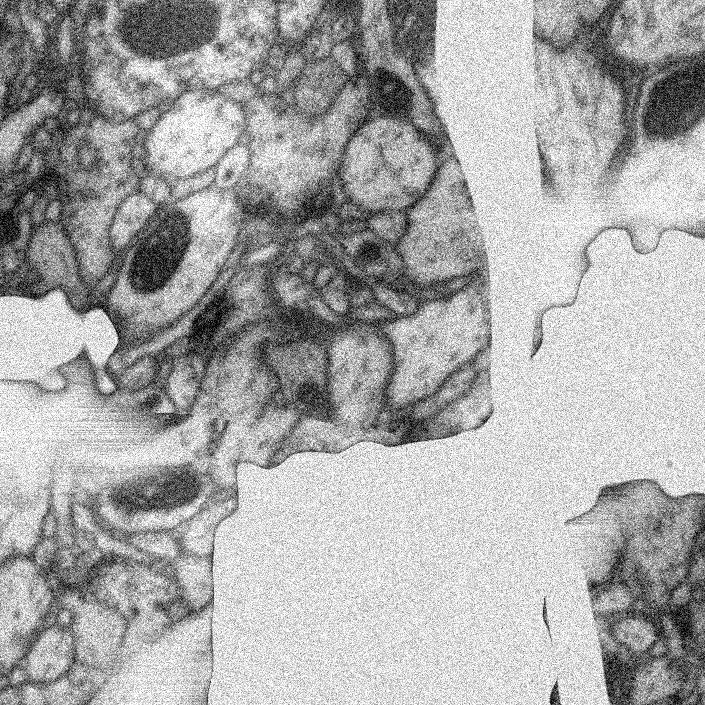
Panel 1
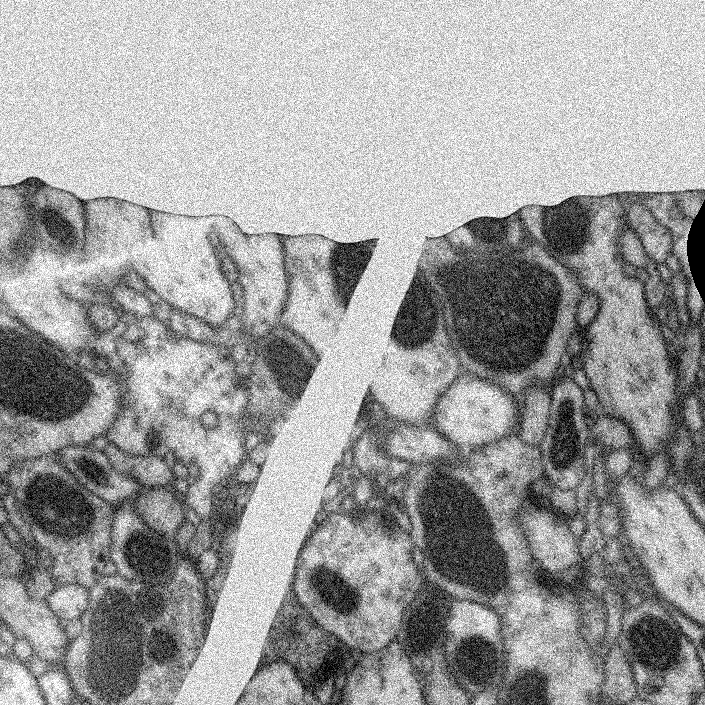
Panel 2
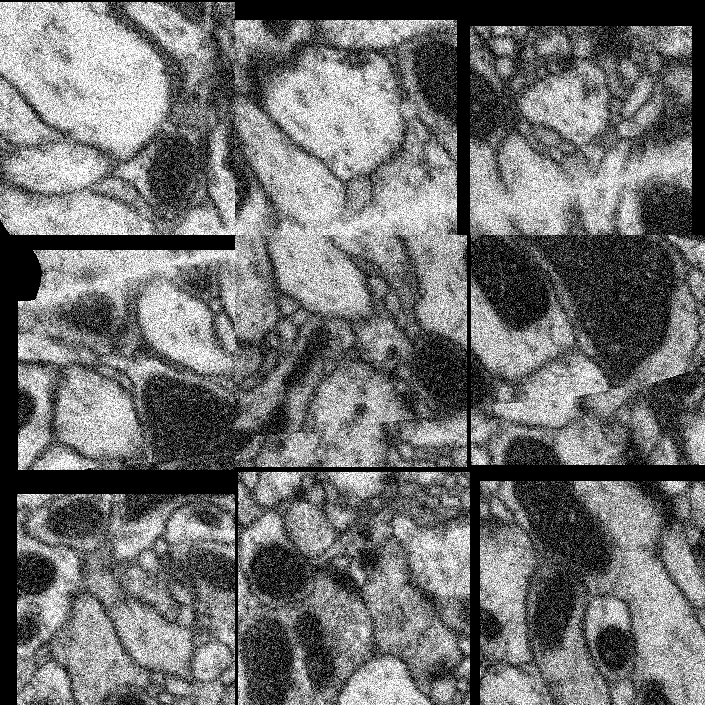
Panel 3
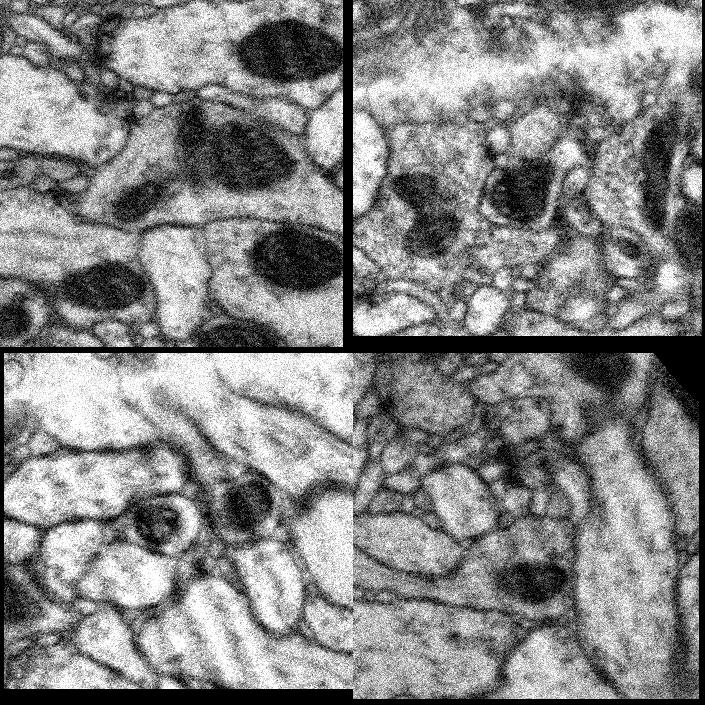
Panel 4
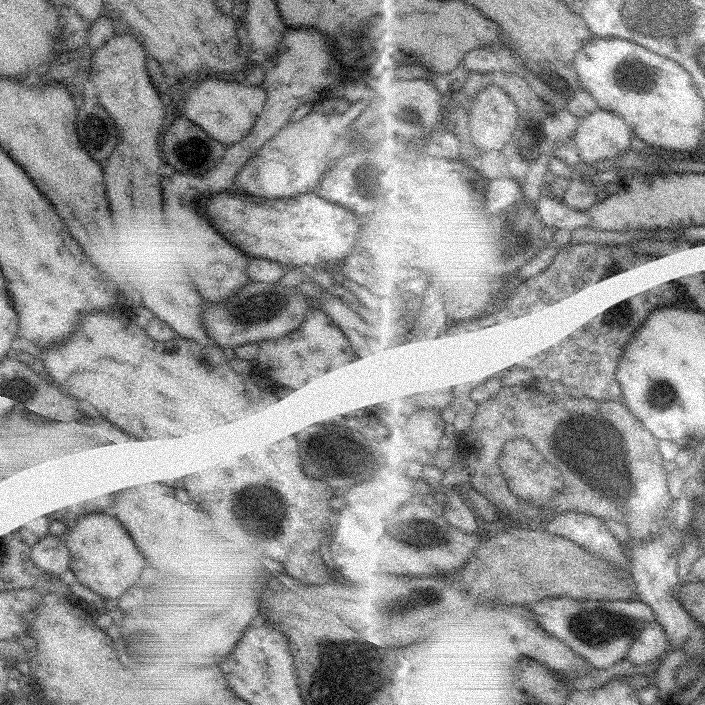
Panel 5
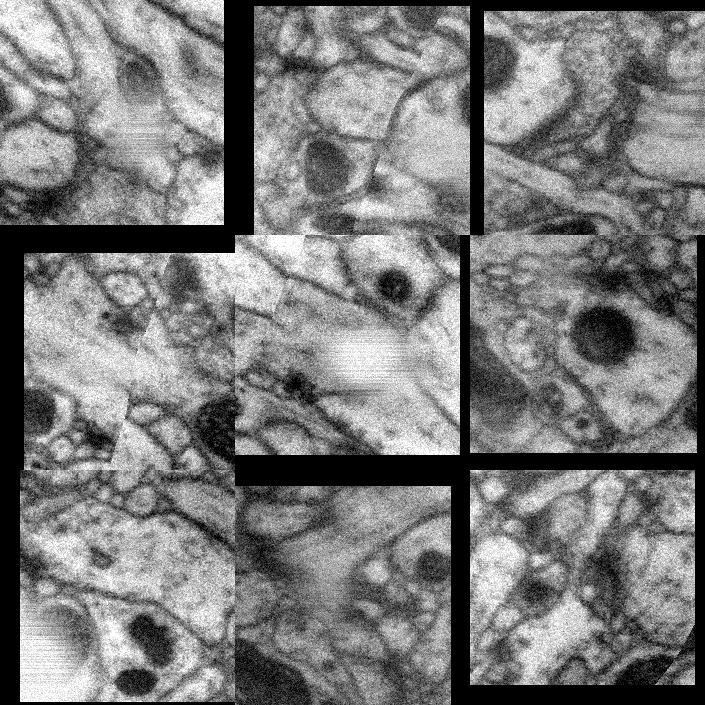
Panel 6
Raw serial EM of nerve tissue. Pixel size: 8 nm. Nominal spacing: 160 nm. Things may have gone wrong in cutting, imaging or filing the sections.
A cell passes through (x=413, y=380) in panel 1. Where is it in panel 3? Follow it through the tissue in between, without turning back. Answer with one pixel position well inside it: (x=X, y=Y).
(x=305, y=264)

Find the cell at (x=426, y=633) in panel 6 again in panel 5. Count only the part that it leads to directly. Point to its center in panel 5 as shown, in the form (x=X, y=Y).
(x=419, y=443)

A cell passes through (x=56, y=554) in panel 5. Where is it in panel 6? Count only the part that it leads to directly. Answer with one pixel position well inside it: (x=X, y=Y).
(x=170, y=430)

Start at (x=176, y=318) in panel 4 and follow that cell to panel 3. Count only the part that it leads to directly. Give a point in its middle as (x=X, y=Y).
(x=571, y=388)

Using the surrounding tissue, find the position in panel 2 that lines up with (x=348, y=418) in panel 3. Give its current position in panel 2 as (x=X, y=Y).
(x=184, y=400)

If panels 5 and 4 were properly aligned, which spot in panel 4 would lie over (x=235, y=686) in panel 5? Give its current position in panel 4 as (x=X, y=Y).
(x=293, y=97)

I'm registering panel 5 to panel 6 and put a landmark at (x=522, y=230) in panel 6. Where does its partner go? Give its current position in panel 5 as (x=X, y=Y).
(x=658, y=184)

